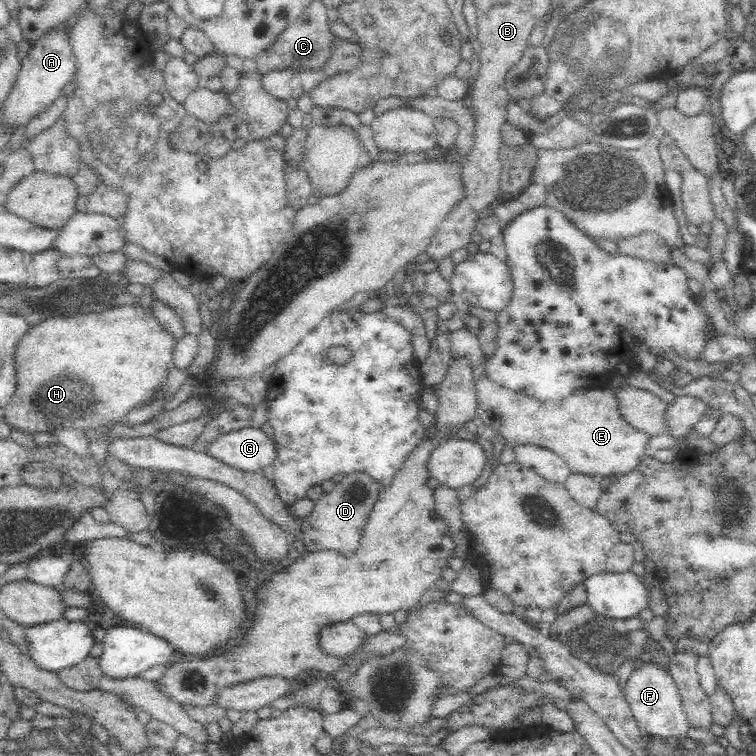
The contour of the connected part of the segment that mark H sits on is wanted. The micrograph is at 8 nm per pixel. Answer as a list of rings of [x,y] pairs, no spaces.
[[[138,302],[40,322],[26,332],[17,346],[17,387],[3,418],[12,428],[28,434],[50,433],[63,428],[86,433],[116,422],[137,404],[150,403],[166,385],[166,374],[174,368],[172,348],[176,346],[176,341],[178,338],[165,328],[159,318]]]

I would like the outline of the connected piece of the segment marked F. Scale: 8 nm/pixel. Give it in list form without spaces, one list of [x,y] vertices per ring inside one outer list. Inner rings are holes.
[[[643,663],[643,665],[631,672],[631,675],[622,686],[622,693],[628,701],[638,729],[643,733],[658,737],[659,739],[684,740],[688,730],[688,721],[682,701],[672,678],[672,675],[658,665]]]

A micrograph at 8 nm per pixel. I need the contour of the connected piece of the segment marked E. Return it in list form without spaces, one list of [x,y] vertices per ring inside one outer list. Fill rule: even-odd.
[[[475,380],[478,399],[477,417],[502,435],[509,444],[536,444],[562,457],[570,473],[604,478],[634,471],[646,454],[649,434],[638,430],[621,415],[615,391],[609,385],[582,389],[559,401],[540,402],[528,395],[508,390],[488,380]]]

